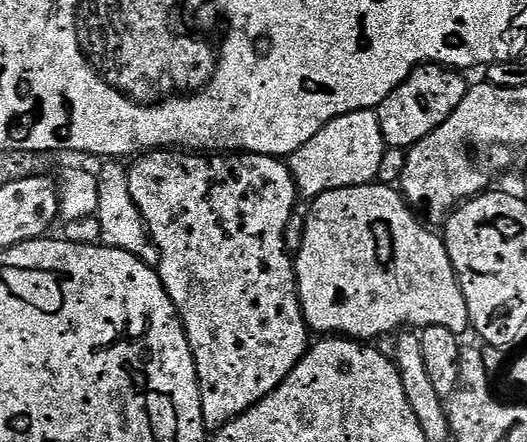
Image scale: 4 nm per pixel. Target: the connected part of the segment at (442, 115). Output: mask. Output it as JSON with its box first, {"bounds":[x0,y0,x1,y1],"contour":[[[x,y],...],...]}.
{"bounds":[374,64,469,150],"contour":[[[423,64],[421,68],[415,68],[410,74],[410,78],[406,78],[406,82],[402,82],[402,86],[398,86],[398,90],[390,93],[374,109],[378,118],[378,126],[382,126],[382,138],[385,145],[388,148],[407,150],[422,138],[426,138],[426,134],[438,130],[438,126],[442,126],[442,122],[446,122],[446,118],[450,118],[450,114],[454,114],[454,110],[458,110],[458,102],[462,102],[462,98],[468,92],[469,81],[464,81],[460,76],[463,75],[457,69],[446,68],[443,64]]]}

